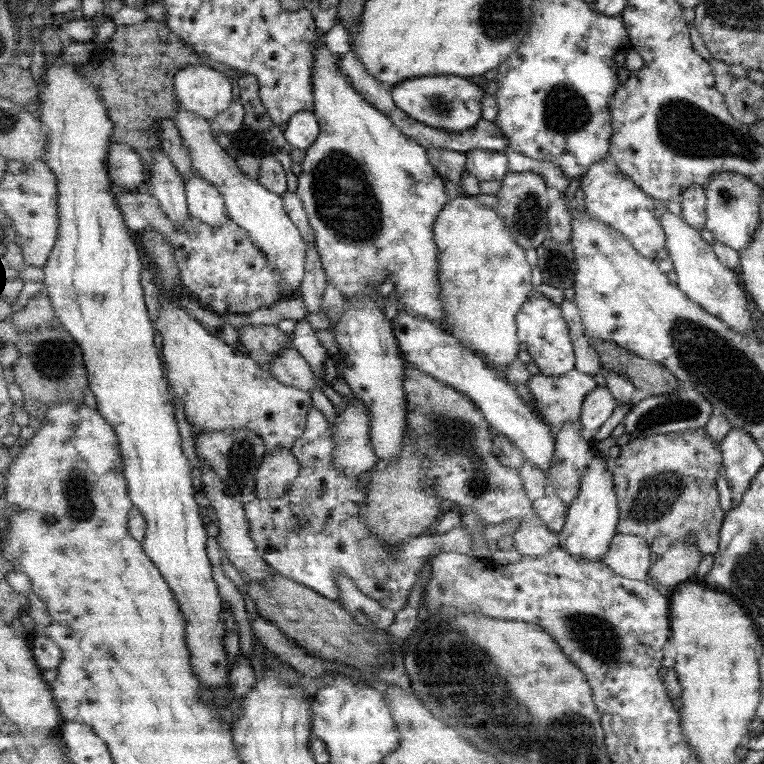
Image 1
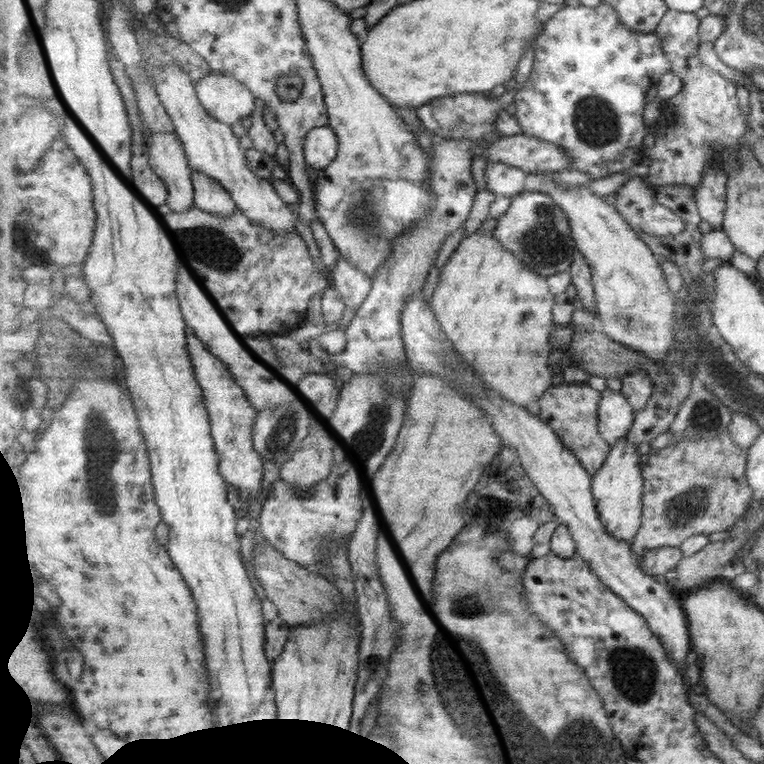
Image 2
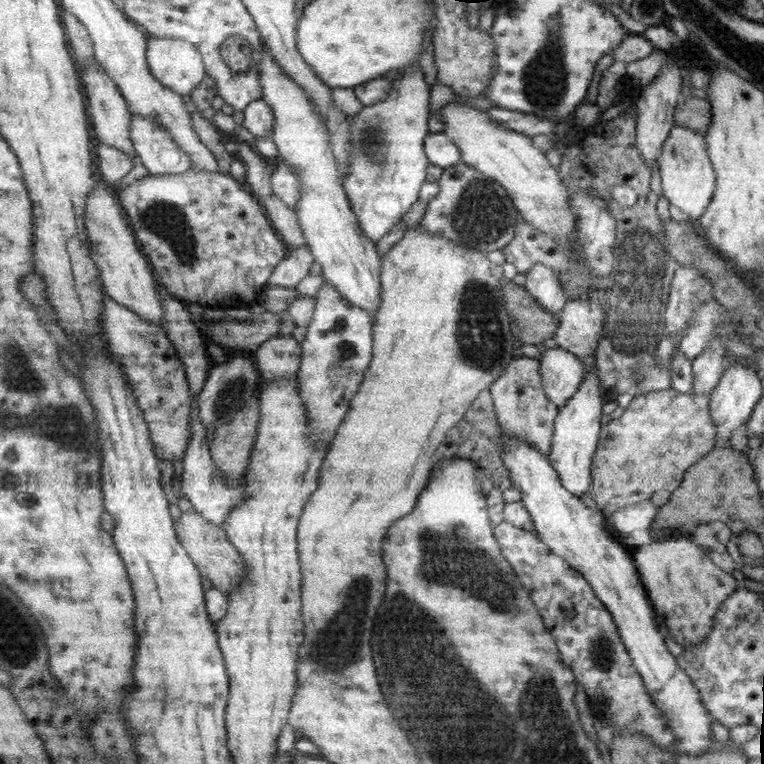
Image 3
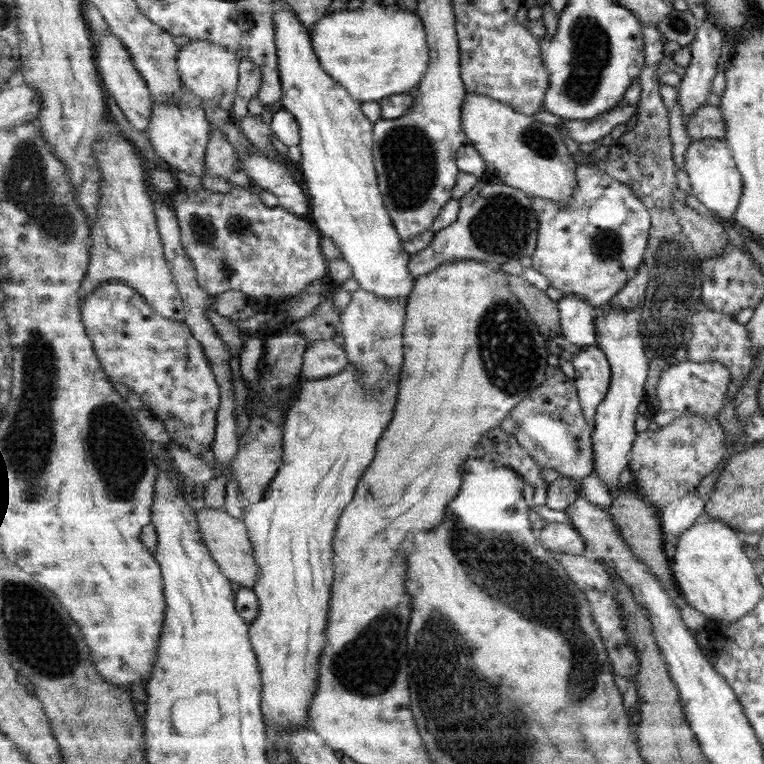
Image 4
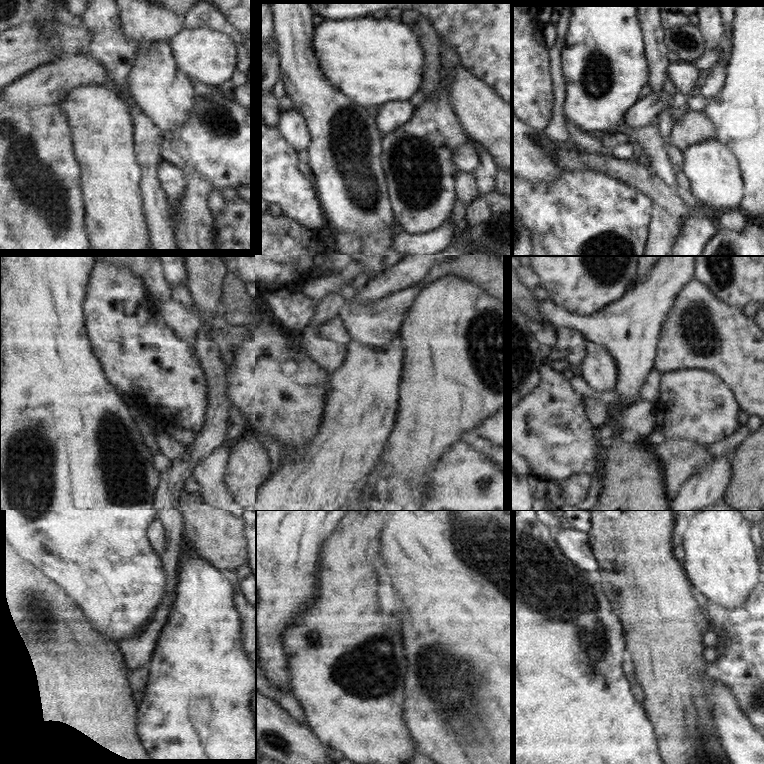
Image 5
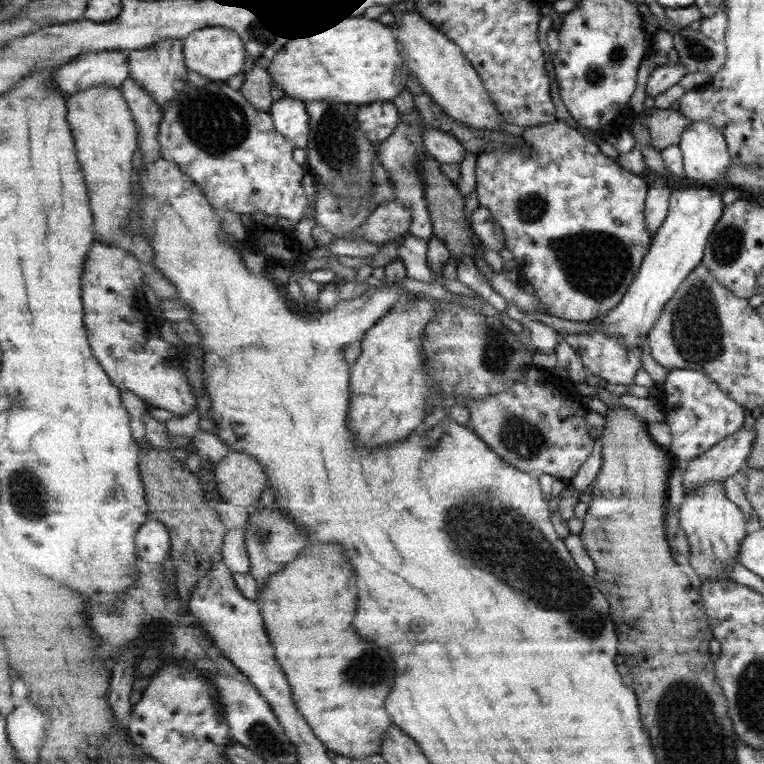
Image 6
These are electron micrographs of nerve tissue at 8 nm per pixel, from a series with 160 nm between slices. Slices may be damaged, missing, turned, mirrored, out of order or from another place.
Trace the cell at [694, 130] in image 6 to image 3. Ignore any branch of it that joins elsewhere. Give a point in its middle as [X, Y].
[687, 172]

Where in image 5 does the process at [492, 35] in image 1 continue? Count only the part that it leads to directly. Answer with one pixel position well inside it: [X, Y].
[374, 62]

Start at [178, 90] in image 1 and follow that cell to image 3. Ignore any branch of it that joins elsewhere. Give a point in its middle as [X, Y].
[178, 64]

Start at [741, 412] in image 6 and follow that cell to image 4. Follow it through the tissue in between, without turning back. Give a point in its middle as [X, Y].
[694, 388]

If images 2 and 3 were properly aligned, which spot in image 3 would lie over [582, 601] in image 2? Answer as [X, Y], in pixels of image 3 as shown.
[537, 570]

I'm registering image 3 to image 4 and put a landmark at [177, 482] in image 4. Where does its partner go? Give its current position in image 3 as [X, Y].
[143, 470]

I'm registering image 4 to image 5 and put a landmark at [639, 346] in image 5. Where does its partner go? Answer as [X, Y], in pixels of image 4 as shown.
[637, 344]

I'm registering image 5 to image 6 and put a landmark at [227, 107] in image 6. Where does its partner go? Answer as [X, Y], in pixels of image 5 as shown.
[222, 101]

